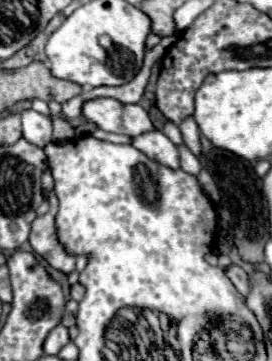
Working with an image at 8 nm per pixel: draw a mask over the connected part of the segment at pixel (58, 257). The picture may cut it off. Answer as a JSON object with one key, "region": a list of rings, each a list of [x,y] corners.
{"region":[[[45,190],[43,196],[49,200],[49,212],[35,218],[31,224],[29,244],[37,256],[41,256],[51,268],[69,274],[75,268],[75,256],[69,256],[55,238],[55,212],[57,212],[57,198],[53,190]]]}

